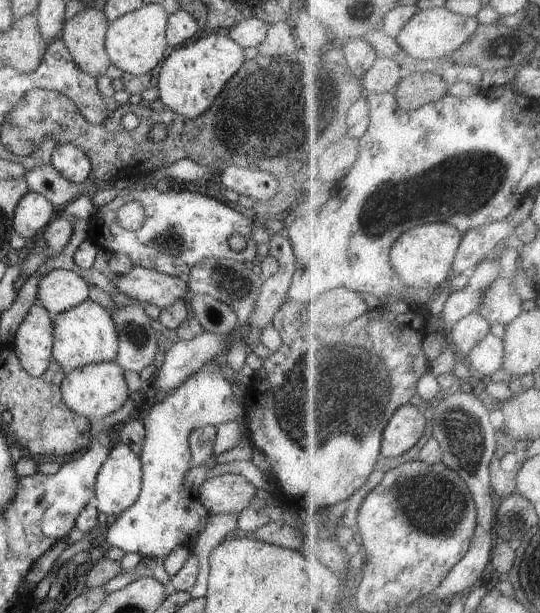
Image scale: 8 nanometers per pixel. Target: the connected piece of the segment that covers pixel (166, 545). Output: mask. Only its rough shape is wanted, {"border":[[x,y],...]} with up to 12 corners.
{"border":[[205,363],[145,416],[142,487],[112,546],[165,559],[257,488],[224,472],[181,486],[208,423],[244,403]]}

